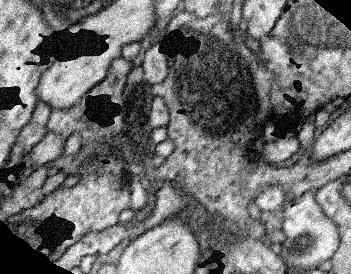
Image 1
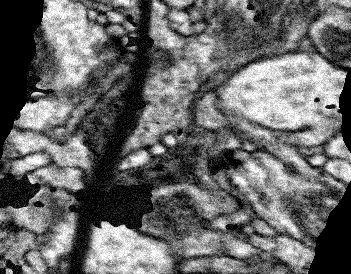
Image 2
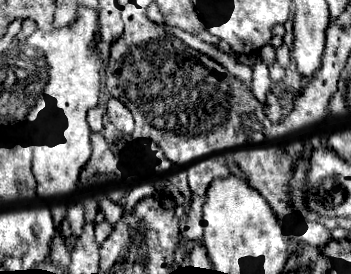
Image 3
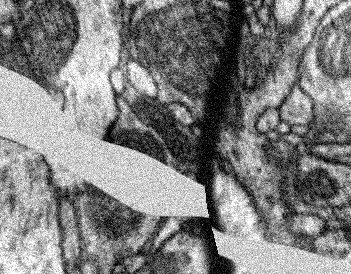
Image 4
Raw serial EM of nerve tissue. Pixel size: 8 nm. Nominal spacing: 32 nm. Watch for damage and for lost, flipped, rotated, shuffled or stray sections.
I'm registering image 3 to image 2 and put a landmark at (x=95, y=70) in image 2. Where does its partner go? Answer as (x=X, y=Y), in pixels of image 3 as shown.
(x=225, y=44)

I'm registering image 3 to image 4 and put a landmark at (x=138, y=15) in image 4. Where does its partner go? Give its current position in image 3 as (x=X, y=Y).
(x=119, y=49)

